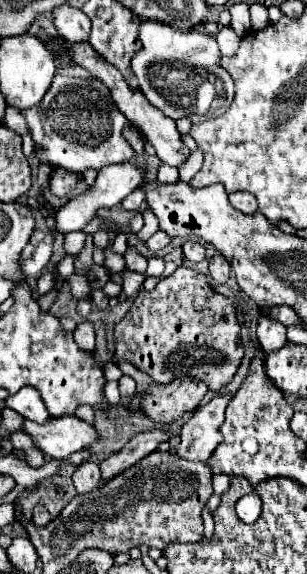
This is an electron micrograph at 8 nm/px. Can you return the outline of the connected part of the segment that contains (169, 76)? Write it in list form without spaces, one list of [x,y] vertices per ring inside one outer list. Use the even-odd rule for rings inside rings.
[[[142,22],[138,40],[142,46],[132,56],[132,72],[138,78],[142,94],[150,100],[154,108],[164,112],[168,118],[172,120],[188,118],[196,124],[208,118],[222,116],[226,108],[232,104],[234,82],[230,80],[230,74],[220,66],[218,44],[212,36],[200,34],[196,30],[180,32],[158,22]],[[202,80],[210,80],[216,86],[216,96],[212,98],[212,104],[208,110],[198,108],[196,88],[200,86]]]

